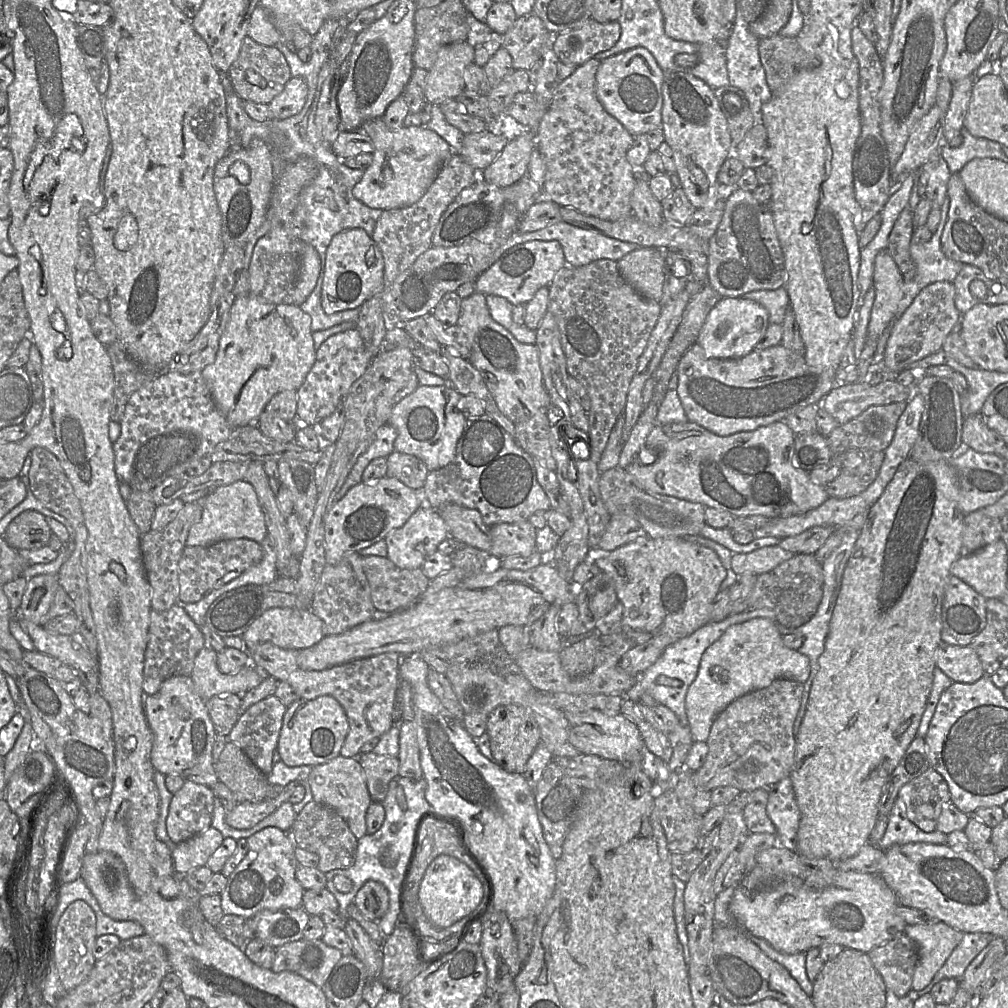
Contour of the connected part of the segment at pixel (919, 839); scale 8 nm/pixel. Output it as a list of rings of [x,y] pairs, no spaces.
[[[897,797],[890,814],[888,815],[888,824],[885,833],[877,844],[884,852],[894,845],[903,845],[909,843],[927,843],[933,845],[947,844],[947,835],[935,830],[926,833],[915,826],[906,814],[904,802]]]

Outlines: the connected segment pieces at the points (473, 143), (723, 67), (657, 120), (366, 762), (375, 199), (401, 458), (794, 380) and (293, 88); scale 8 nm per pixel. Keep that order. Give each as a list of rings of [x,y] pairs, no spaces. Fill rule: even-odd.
[[[488,130],[464,134],[462,147],[457,153],[474,169],[484,170],[497,158],[508,142],[503,135]]]
[[[725,44],[716,47],[717,55],[708,52],[704,45],[699,46],[699,62],[690,69],[690,73],[704,81],[712,89],[729,85]]]
[[[644,47],[619,52],[600,61],[595,77],[596,96],[603,108],[633,136],[662,126],[664,71]]]
[[[361,753],[358,756],[367,781],[367,788],[372,802],[381,803],[388,792],[390,782],[398,776],[398,757]]]
[[[375,118],[363,123],[359,130],[368,135],[374,144],[373,161],[364,170],[352,194],[364,205],[374,209],[404,208],[417,202],[455,152],[440,135],[425,126],[390,129],[382,118]]]
[[[393,451],[387,457],[387,477],[396,478],[413,490],[422,490],[429,473],[425,463],[414,455]]]
[[[694,343],[680,358],[675,374],[678,378],[677,394],[683,406],[685,415],[688,421],[698,424],[706,430],[712,432],[717,436],[729,436],[737,432],[753,431],[759,427],[770,425],[774,422],[783,421],[790,414],[808,406],[821,402],[823,398],[836,386],[836,374],[838,368],[821,369],[812,367],[806,364],[803,354],[794,353],[786,349],[781,344],[771,346],[764,350],[753,350],[751,353],[740,357],[731,359],[706,358],[703,354],[702,348]]]
[[[291,77],[286,83],[283,91],[278,94],[269,105],[269,118],[271,120],[283,120],[298,114],[305,105],[308,94],[308,86],[301,77]]]

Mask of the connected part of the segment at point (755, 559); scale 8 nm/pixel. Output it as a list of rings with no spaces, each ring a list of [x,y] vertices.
[[[779,545],[761,547],[749,553],[735,553],[731,558],[731,568],[737,575],[760,575],[768,572],[795,554]]]

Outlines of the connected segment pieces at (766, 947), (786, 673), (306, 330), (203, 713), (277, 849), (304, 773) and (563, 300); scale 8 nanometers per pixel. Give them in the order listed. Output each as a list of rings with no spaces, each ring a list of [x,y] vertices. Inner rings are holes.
[[[744,931],[743,934],[756,944],[771,960],[784,966],[805,993],[811,997],[814,987],[813,982],[807,976],[805,953],[785,954],[775,950],[767,941],[752,935],[749,931]]]
[[[758,617],[731,625],[704,651],[697,676],[687,690],[685,697],[686,720],[693,741],[706,743],[715,717],[735,699],[766,688],[774,680],[780,678],[804,684],[809,672],[809,658],[798,650],[786,647],[783,644],[782,636],[768,618]]]
[[[253,294],[236,297],[213,363],[202,370],[215,404],[233,428],[256,423],[272,397],[284,390],[298,390],[316,360],[311,317],[294,304],[273,304]]]
[[[190,676],[166,679],[154,695],[143,695],[143,707],[153,733],[151,762],[164,775],[179,775],[184,780],[213,787],[218,781],[212,761],[212,748],[217,735],[206,701],[196,692]]]
[[[267,827],[248,839],[249,851],[233,873],[221,894],[224,915],[234,914],[252,918],[261,910],[297,909],[302,907],[305,889],[295,877],[299,865],[290,833],[276,827]]]
[[[280,760],[273,765],[271,773],[266,775],[270,785],[280,785],[285,787],[291,782],[298,782],[299,785],[302,785],[305,788],[305,796],[303,800],[293,805],[293,810],[297,815],[309,802],[313,801],[313,795],[308,783],[308,776],[312,767],[314,766],[303,765],[289,767]]]
[[[599,259],[578,267],[566,264],[561,270],[558,271],[552,282],[549,284],[548,311],[553,314],[560,332],[562,348],[566,357],[567,371],[570,376],[576,378],[585,387],[590,398],[590,408],[587,411],[590,428],[588,434],[588,447],[590,448],[589,458],[598,465],[601,455],[607,445],[611,431],[614,428],[617,419],[624,411],[630,382],[637,369],[638,359],[645,350],[649,336],[661,313],[661,304],[639,294],[620,274],[617,261],[610,259]]]

